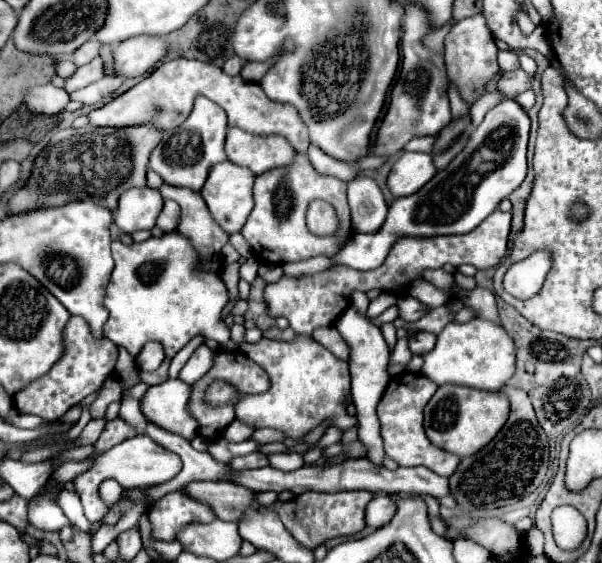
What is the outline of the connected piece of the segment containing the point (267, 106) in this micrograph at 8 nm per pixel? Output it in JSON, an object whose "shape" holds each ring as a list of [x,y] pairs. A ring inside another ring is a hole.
{"shape":[[[175,58],[159,64],[145,80],[141,80],[109,104],[87,112],[87,118],[93,126],[127,128],[133,124],[157,124],[157,128],[165,132],[181,126],[187,120],[193,108],[193,98],[197,94],[205,94],[209,100],[217,102],[227,112],[229,126],[241,128],[253,136],[283,136],[285,140],[289,140],[297,154],[307,154],[309,138],[305,132],[305,124],[301,122],[293,106],[269,100],[261,86],[255,82],[245,82],[241,76],[227,76],[215,64],[187,58]]]}

